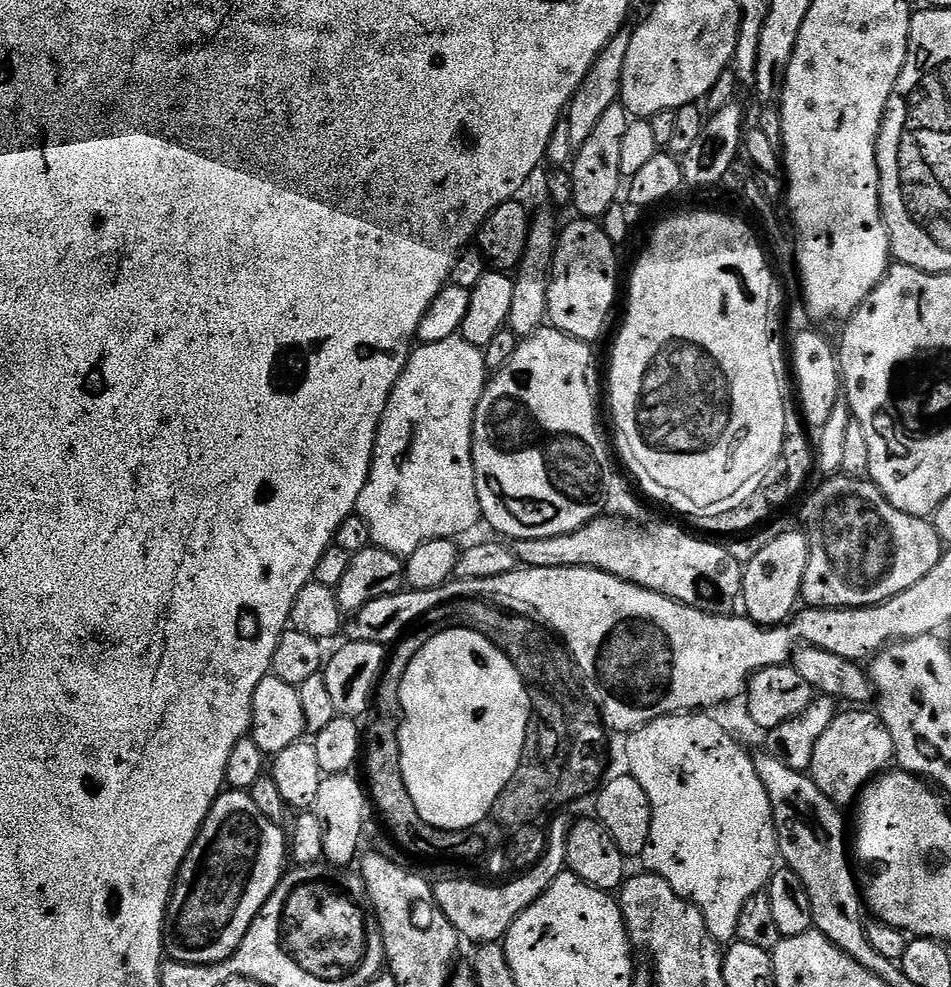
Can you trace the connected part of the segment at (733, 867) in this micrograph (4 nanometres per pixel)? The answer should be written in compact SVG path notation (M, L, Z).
M677 714L675 716L663 716L649 724L643 724L635 732L627 737L624 744L624 756L628 759L627 771L646 790L646 798L650 798L650 838L642 857L643 867L656 876L666 878L670 886L674 886L674 894L686 898L706 918L706 930L715 938L717 944L727 946L736 940L738 930L738 918L742 915L742 905L746 903L746 898L754 898L754 894L765 891L766 885L772 879L773 872L778 867L778 853L776 850L776 827L772 817L772 807L770 798L766 794L766 786L762 786L762 778L758 778L756 764L753 757L748 757L748 752L719 724L716 720L711 720L708 714Z

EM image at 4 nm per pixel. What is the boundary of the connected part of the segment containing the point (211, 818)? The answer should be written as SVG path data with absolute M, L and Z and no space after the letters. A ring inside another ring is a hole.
M225 790L210 806L206 820L198 830L186 858L176 875L172 896L168 899L168 913L164 919L164 950L171 959L191 964L217 964L228 960L238 950L246 930L266 906L270 894L284 877L284 856L289 855L286 832L281 825L262 818L258 806L244 790Z

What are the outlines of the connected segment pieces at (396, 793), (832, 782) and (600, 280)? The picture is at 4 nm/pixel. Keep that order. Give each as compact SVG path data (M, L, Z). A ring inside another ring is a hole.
M396 644L385 663L384 671L380 675L380 681L373 695L374 712L376 708L376 720L365 729L364 732L364 784L373 804L380 816L379 821L387 830L391 839L405 853L413 852L416 856L430 856L440 858L440 848L456 848L460 844L460 832L447 832L441 828L430 826L418 814L417 806L406 789L405 778L401 768L400 750L400 690L402 678L409 668L409 662L396 662L402 648Z
M841 711L837 714L830 726L826 726L826 734L818 738L810 769L812 781L816 783L818 790L822 790L822 794L826 794L826 798L830 798L837 806L851 805L864 791L865 784L885 771L896 755L890 730L886 730L875 711L848 711L852 712Z
M576 218L573 224L559 229L548 292L551 327L585 342L603 334L604 323L616 304L616 252L617 245L606 238L595 219Z

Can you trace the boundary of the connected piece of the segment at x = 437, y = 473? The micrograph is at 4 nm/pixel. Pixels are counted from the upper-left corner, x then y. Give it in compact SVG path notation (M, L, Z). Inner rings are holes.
M457 334L443 339L442 342L430 342L413 347L412 354L409 356L394 390L388 396L386 410L382 414L378 426L368 481L356 503L355 515L361 516L366 522L366 526L370 526L370 538L375 547L390 550L390 554L406 558L410 554L414 554L414 550L418 550L418 546L422 546L426 542L460 538L463 532L468 532L476 523L481 523L480 503L478 502L478 490L474 478L474 462L472 461L472 427L474 426L476 407L484 393L485 383L486 369L483 351L474 347L470 342L466 342L463 336Z

